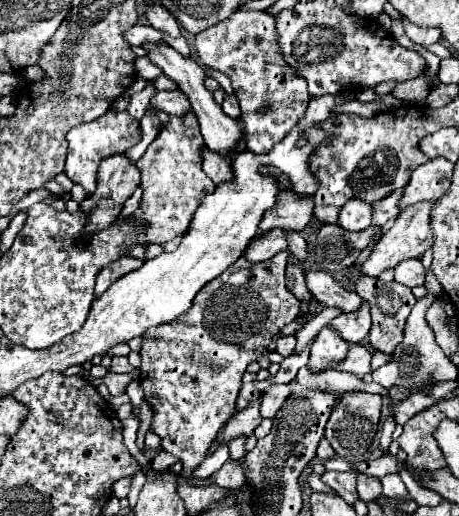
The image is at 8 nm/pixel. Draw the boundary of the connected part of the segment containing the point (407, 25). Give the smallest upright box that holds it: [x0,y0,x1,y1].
[403,19,442,45]

